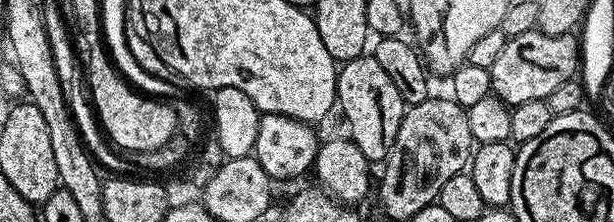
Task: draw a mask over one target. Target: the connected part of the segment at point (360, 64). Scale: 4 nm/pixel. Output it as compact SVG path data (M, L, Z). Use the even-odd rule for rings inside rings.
M372 54L346 62L337 73L337 103L350 126L349 138L370 161L384 160L393 148L407 106L386 70Z

